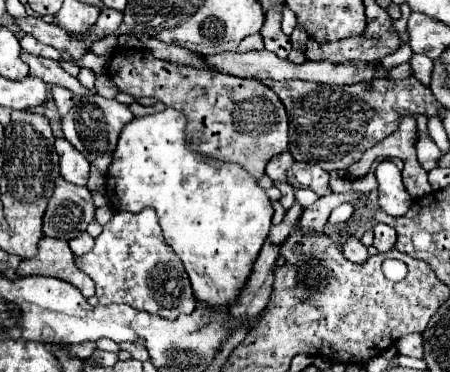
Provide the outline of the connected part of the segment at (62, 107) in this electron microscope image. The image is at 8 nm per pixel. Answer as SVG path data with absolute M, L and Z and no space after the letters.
M52 86L50 92L52 92L52 96L54 96L54 102L56 102L56 106L58 106L60 116L66 116L68 110L76 104L76 96L74 96L70 90L62 88L62 86Z

